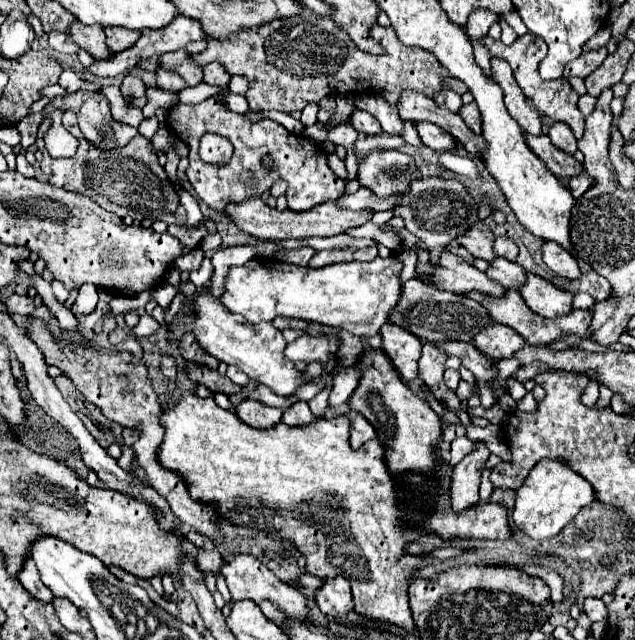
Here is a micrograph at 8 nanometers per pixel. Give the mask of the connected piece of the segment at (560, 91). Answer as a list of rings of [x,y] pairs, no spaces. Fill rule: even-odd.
[[[532,32],[524,34],[522,38],[516,38],[512,46],[504,46],[500,40],[494,40],[490,36],[484,36],[482,38],[484,46],[490,50],[490,54],[494,58],[502,58],[506,60],[510,66],[512,66],[512,72],[514,72],[514,78],[516,82],[520,84],[524,96],[536,106],[538,112],[550,116],[552,120],[558,120],[558,122],[564,122],[572,128],[574,136],[576,138],[582,138],[582,130],[584,130],[584,116],[582,112],[578,110],[576,102],[578,102],[578,92],[570,86],[568,78],[558,78],[558,80],[542,80],[540,74],[538,74],[538,64],[542,62],[542,58],[546,56],[546,44],[544,40],[536,38]]]

